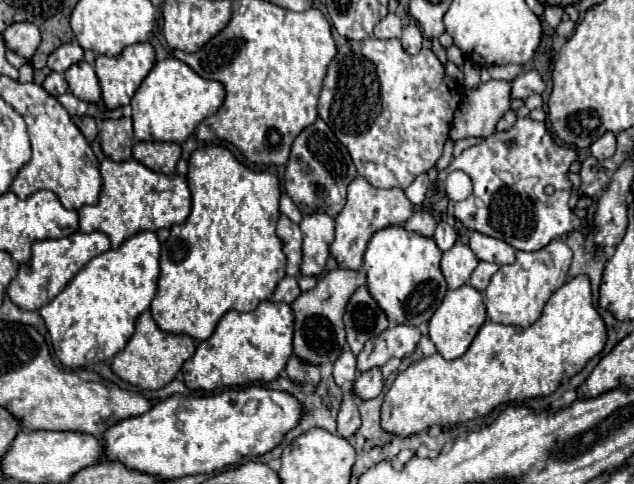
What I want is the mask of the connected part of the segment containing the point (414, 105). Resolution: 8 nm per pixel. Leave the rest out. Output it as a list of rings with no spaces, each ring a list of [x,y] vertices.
[[[368,38],[368,40],[362,40],[362,42],[356,42],[356,40],[348,40],[342,48],[338,48],[338,54],[334,56],[334,60],[330,62],[328,66],[328,72],[326,72],[326,78],[324,78],[324,86],[322,86],[322,94],[320,94],[320,104],[318,104],[318,116],[330,126],[330,130],[336,134],[336,138],[348,148],[350,156],[354,156],[354,164],[356,164],[356,170],[362,178],[366,178],[372,186],[376,188],[402,188],[406,190],[416,176],[424,174],[424,172],[430,172],[436,164],[436,160],[442,156],[442,150],[444,150],[444,142],[448,140],[448,130],[450,130],[450,124],[452,124],[452,118],[454,118],[454,112],[458,110],[462,102],[462,92],[454,92],[454,82],[450,82],[444,74],[444,66],[440,64],[440,60],[434,56],[432,50],[420,50],[416,56],[410,56],[402,44],[398,40],[376,40],[376,38]]]

